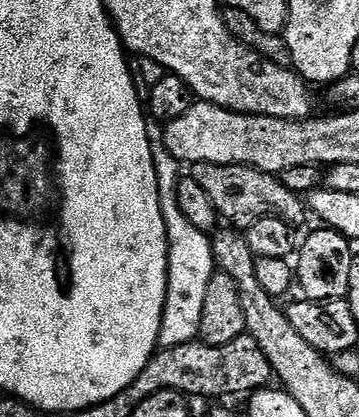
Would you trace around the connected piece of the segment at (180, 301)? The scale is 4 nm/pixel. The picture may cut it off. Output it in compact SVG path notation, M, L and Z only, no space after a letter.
M147 118L146 132L150 148L154 154L158 192L160 193L160 209L164 213L166 232L168 233L168 293L164 301L164 313L160 321L159 348L175 347L185 343L193 343L198 339L200 329L200 313L204 313L204 292L208 289L208 281L212 281L215 273L214 244L211 236L205 231L196 229L180 213L180 204L176 201L176 185L180 178L180 164L172 153L168 153L164 141L163 124Z

